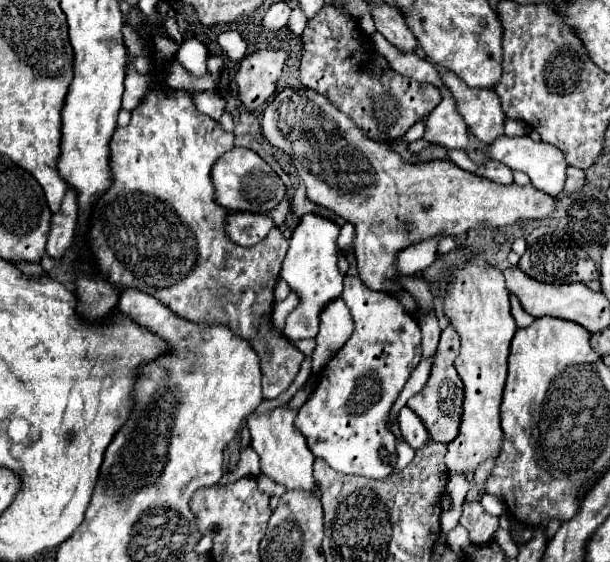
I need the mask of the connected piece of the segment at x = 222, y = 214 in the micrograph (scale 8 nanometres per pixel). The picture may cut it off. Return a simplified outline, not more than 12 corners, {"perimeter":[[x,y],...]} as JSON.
{"perimeter":[[158,81],[110,141],[94,269],[224,325],[276,399],[304,353],[272,325],[288,239],[226,233],[234,135]]}

